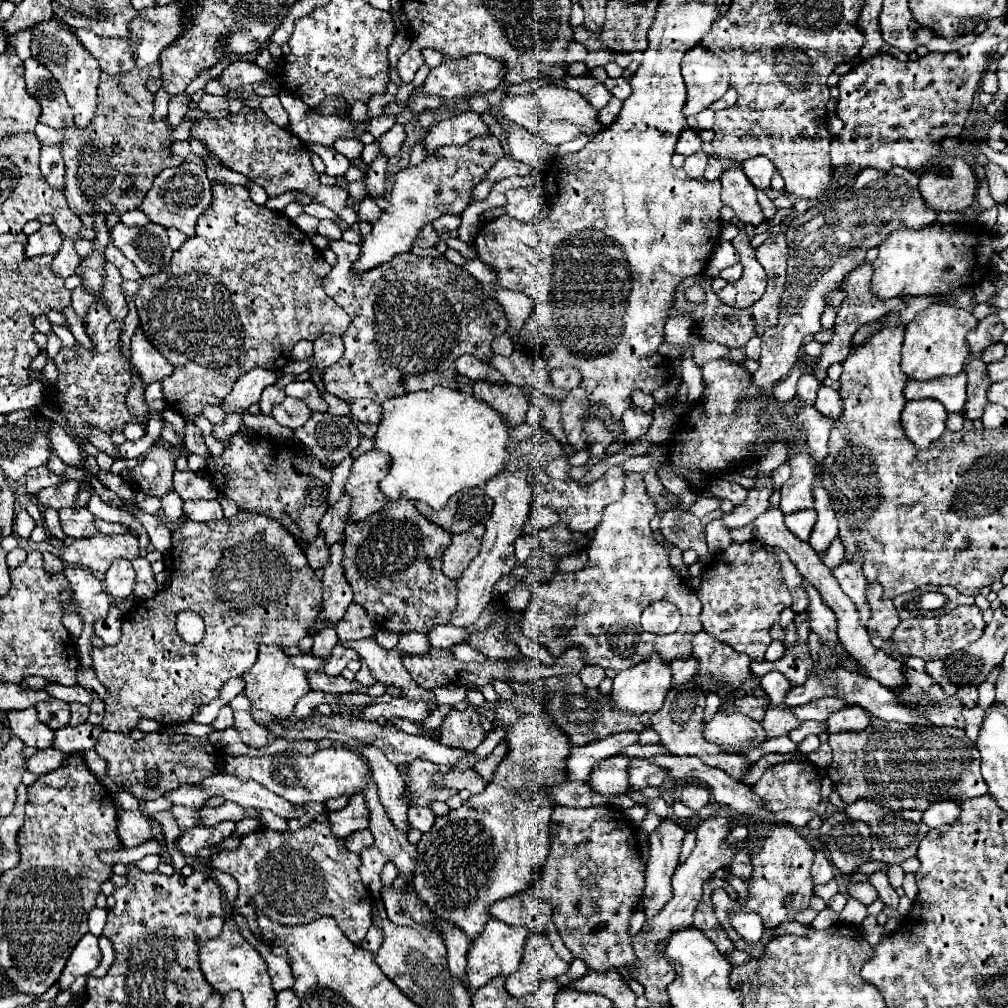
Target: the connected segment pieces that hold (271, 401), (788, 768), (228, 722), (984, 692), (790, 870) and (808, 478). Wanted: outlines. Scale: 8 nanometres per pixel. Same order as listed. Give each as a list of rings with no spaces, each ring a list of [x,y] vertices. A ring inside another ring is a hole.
[[[272,384],[272,386],[266,386],[264,392],[262,392],[262,398],[260,398],[260,410],[262,410],[264,414],[270,414],[270,412],[272,412],[272,406],[280,404],[284,398],[286,398],[284,390],[280,390],[280,388],[274,386],[274,384]]]
[[[798,762],[780,764],[780,770],[766,770],[752,786],[764,800],[766,808],[780,812],[786,808],[816,810],[820,804],[820,776],[816,766]]]
[[[224,706],[224,708],[220,708],[218,718],[212,722],[212,728],[214,728],[214,730],[224,730],[224,728],[228,728],[228,726],[232,726],[232,724],[234,724],[234,720],[232,720],[232,710],[230,710],[230,706]]]
[[[1000,666],[994,668],[994,672],[990,674],[990,678],[978,686],[978,706],[980,708],[988,708],[992,702],[994,702],[994,682],[998,678],[998,672],[1000,672]]]
[[[754,824],[750,826],[750,836],[756,832],[768,832],[770,836],[764,838],[762,842],[762,850],[752,858],[752,882],[748,882],[748,892],[750,898],[744,906],[740,906],[737,900],[732,900],[727,896],[725,890],[715,889],[712,893],[712,902],[714,912],[718,916],[718,920],[722,922],[722,928],[728,932],[730,940],[736,944],[738,950],[748,952],[752,958],[752,950],[760,948],[760,952],[764,952],[764,946],[768,940],[772,940],[772,932],[780,922],[786,920],[794,920],[798,912],[806,910],[810,904],[810,898],[814,896],[814,884],[812,884],[812,850],[808,840],[804,840],[792,826],[782,824],[782,826],[762,826],[762,824]],[[736,912],[756,912],[762,918],[764,924],[764,934],[760,938],[760,944],[746,944],[744,938],[734,930],[730,923],[730,916]]]
[[[810,456],[808,462],[788,462],[792,468],[792,476],[780,488],[780,510],[784,514],[792,514],[796,510],[812,508],[812,482],[816,460]]]

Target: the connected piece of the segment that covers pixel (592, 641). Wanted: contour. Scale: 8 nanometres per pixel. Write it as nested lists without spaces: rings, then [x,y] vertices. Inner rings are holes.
[[[628,474],[622,498],[616,500],[604,514],[600,534],[598,528],[594,530],[588,546],[590,560],[586,568],[574,574],[556,572],[548,582],[544,582],[524,612],[522,632],[528,638],[544,644],[554,656],[560,656],[568,648],[578,648],[586,664],[598,664],[616,672],[646,662],[652,654],[660,654],[666,664],[688,658],[692,654],[694,632],[697,632],[698,626],[702,630],[699,620],[702,604],[696,592],[690,591],[682,578],[672,570],[668,550],[654,540],[650,530],[650,520],[654,514],[656,506],[646,494],[642,474]],[[598,546],[606,560],[598,560]],[[654,600],[678,604],[680,624],[672,634],[656,636],[642,630],[640,614]],[[570,616],[576,620],[568,630],[564,630]]]

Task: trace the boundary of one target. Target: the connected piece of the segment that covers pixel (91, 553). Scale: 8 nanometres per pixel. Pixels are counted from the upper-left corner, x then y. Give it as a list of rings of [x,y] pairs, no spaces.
[[[132,532],[126,534],[100,534],[92,538],[74,540],[66,546],[60,558],[70,566],[88,568],[92,572],[106,572],[112,558],[134,560],[138,556],[138,538]]]

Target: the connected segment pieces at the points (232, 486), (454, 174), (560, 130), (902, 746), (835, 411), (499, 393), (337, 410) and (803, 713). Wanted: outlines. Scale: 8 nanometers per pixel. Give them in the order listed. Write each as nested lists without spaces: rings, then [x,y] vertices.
[[[236,432],[228,448],[216,456],[216,460],[208,458],[206,470],[210,472],[212,484],[220,494],[232,498],[238,504],[238,510],[246,510],[250,514],[264,514],[282,524],[282,516],[286,514],[300,530],[300,536],[306,544],[312,544],[318,536],[318,522],[324,516],[328,502],[324,500],[324,490],[318,500],[314,500],[308,490],[316,486],[314,476],[304,476],[294,468],[296,448],[294,442],[282,442],[272,438],[252,438],[242,432]]]
[[[490,134],[484,138],[474,138],[464,146],[442,146],[430,152],[420,164],[400,170],[390,194],[390,206],[372,226],[370,236],[362,240],[362,254],[354,262],[354,268],[358,272],[366,272],[372,266],[380,266],[396,254],[408,252],[414,242],[414,234],[418,234],[428,222],[440,218],[442,214],[462,214],[470,204],[472,188],[480,184],[484,174],[500,158],[502,144]]]
[[[544,84],[526,94],[504,94],[500,102],[500,110],[508,120],[512,120],[518,126],[528,128],[532,134],[540,136],[544,142],[552,146],[560,146],[560,142],[570,142],[576,136],[594,138],[604,128],[596,120],[598,112],[592,110],[592,106],[588,106],[582,94],[568,90],[564,86],[558,86],[558,84]]]
[[[872,720],[868,730],[860,734],[830,734],[828,744],[832,748],[832,764],[828,768],[828,776],[834,782],[836,792],[842,796],[846,804],[856,802],[862,796],[888,796],[888,800],[880,800],[878,804],[892,808],[892,810],[902,810],[902,808],[912,808],[912,810],[924,810],[924,806],[930,806],[936,802],[936,794],[964,794],[960,802],[974,798],[974,796],[984,796],[988,792],[988,784],[984,782],[980,774],[980,754],[976,744],[964,734],[964,730],[956,728],[938,728],[938,726],[908,726],[900,722],[892,722],[892,730],[880,730],[880,720]]]
[[[820,386],[818,398],[816,398],[816,410],[820,414],[832,418],[832,420],[838,420],[840,414],[844,412],[844,406],[842,406],[842,400],[840,400],[838,390],[828,388],[828,386]]]
[[[476,382],[474,396],[494,408],[508,422],[510,428],[522,424],[528,412],[528,396],[514,384],[492,386],[490,382]]]
[[[320,390],[320,396],[328,402],[328,414],[334,414],[334,416],[346,416],[346,414],[350,414],[348,404],[344,400],[336,398],[334,394],[330,394],[328,390]]]
[[[820,698],[820,700],[812,700],[808,704],[796,706],[792,712],[798,722],[806,722],[806,720],[826,722],[830,714],[834,714],[842,708],[844,708],[844,700],[840,700],[840,698]]]

